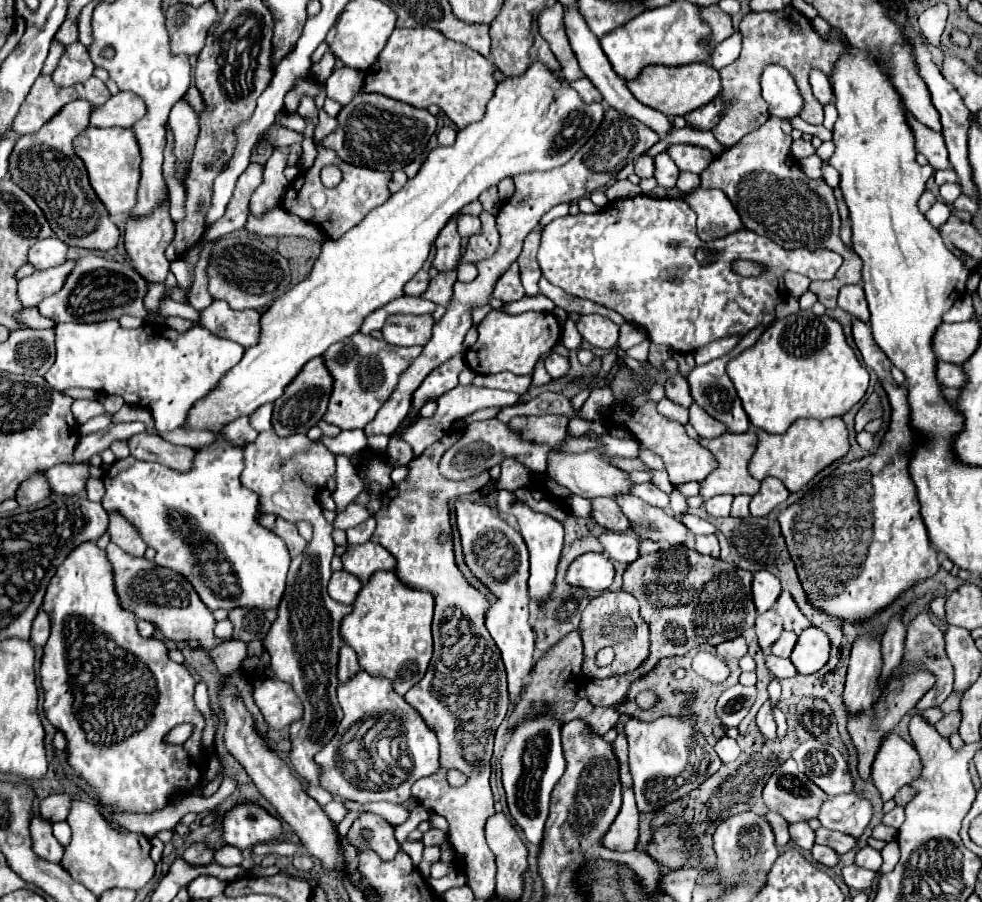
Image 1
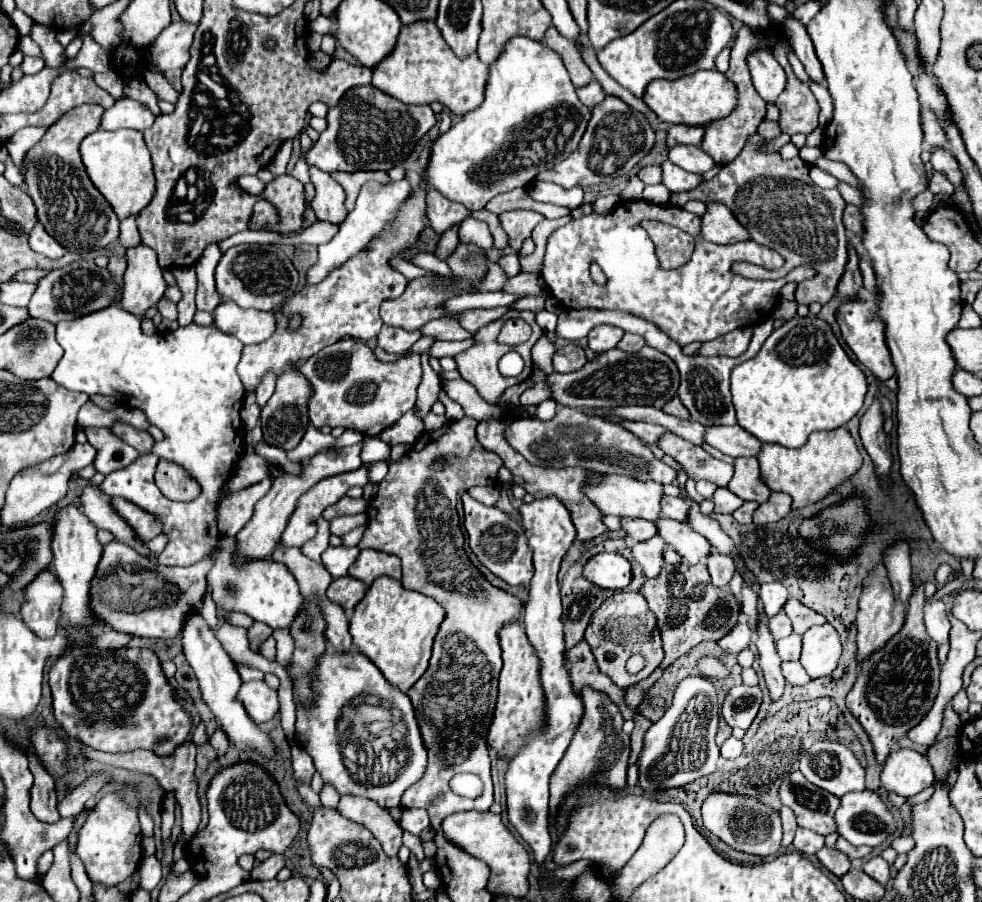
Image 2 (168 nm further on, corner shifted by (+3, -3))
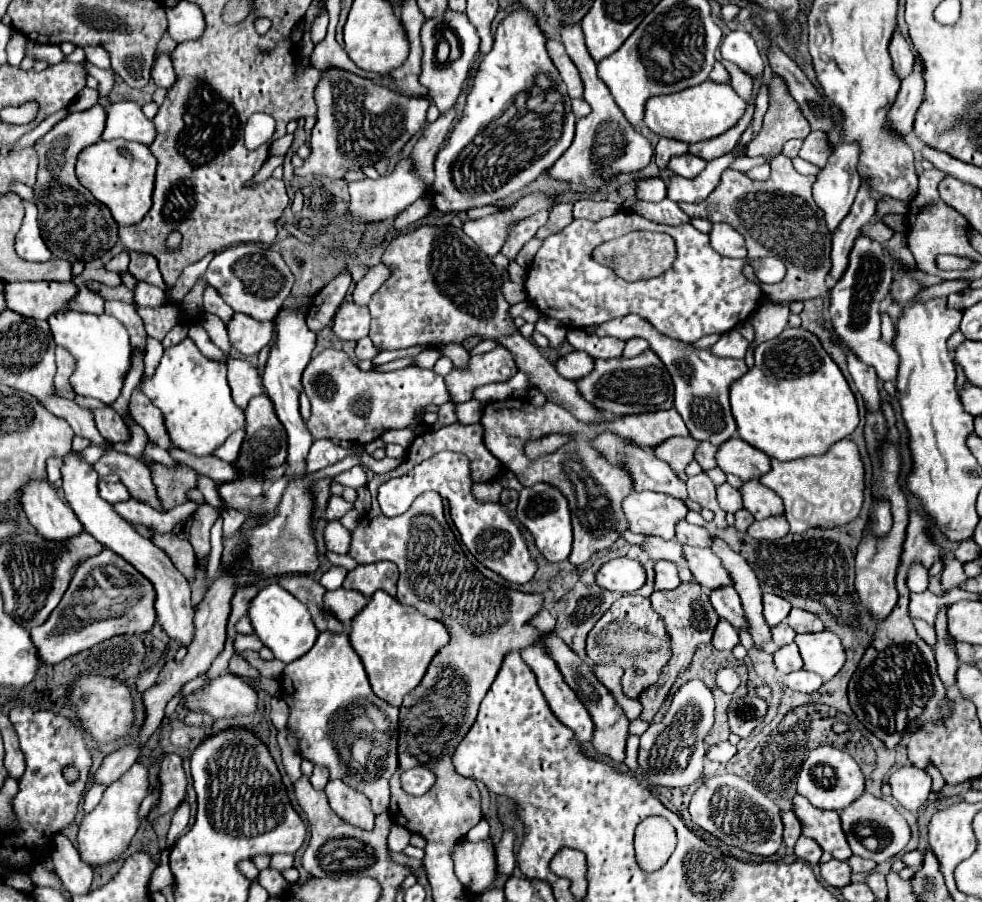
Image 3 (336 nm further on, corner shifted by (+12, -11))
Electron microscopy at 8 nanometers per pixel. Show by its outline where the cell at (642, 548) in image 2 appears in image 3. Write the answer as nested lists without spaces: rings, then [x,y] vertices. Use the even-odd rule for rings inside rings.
[[[656,561],[656,589],[658,591],[670,591],[682,585],[678,577],[678,567],[670,561]]]

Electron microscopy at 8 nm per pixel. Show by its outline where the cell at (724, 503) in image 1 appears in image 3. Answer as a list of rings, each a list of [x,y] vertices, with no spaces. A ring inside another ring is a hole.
[[[724,483],[718,487],[718,505],[726,513],[736,513],[742,509],[742,495],[738,489],[734,489],[730,483]]]

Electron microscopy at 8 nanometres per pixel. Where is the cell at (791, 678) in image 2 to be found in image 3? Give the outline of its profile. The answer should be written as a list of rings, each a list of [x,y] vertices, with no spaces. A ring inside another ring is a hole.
[[[796,671],[796,673],[788,673],[784,679],[784,685],[794,689],[794,691],[802,691],[802,693],[816,693],[824,683],[822,677],[818,677],[816,673],[810,671]]]

